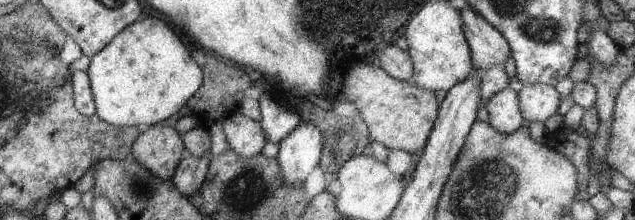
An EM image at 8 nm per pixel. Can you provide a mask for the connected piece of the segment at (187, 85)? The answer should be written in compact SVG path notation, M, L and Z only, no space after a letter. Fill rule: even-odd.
M151 16L123 28L123 32L119 32L119 36L115 36L115 40L103 48L103 52L91 56L87 78L95 104L95 116L115 128L137 126L145 130L157 126L157 122L175 116L183 106L187 106L187 100L191 100L191 96L203 88L203 70L191 60L187 48L177 40L169 26Z

